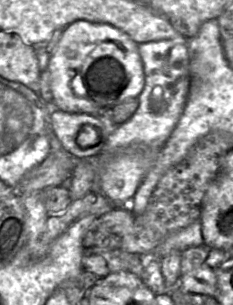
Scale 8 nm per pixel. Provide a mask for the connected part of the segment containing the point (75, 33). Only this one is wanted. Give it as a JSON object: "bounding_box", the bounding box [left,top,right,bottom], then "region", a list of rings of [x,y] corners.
{"bounding_box":[49,20,145,115],"region":[[[77,20],[64,28],[58,48],[49,58],[53,109],[96,115],[138,98],[145,84],[138,43],[122,30],[105,23]]]}

